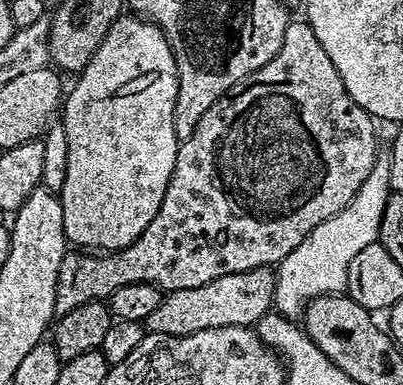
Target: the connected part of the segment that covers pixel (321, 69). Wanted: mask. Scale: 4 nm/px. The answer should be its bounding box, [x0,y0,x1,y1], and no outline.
[56,21,377,315]

